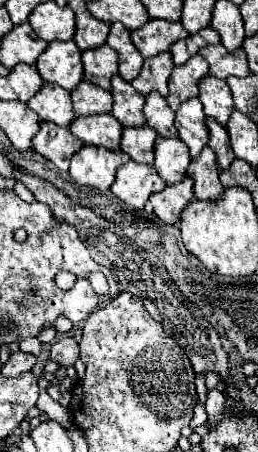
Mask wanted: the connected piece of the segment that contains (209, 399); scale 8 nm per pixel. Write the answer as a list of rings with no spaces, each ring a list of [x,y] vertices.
[[[214,387],[214,389],[208,389],[206,393],[206,411],[208,411],[208,423],[206,425],[214,425],[216,421],[220,421],[220,413],[224,411],[222,407],[226,407],[226,399],[220,391],[220,387]]]

